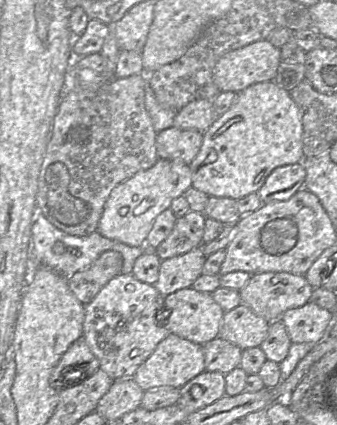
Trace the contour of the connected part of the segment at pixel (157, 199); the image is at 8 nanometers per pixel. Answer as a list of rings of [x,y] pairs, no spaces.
[[[159,158],[152,167],[135,173],[110,192],[96,232],[132,247],[144,246],[156,217],[169,209],[172,201],[183,196],[190,187],[192,175],[188,164]]]

